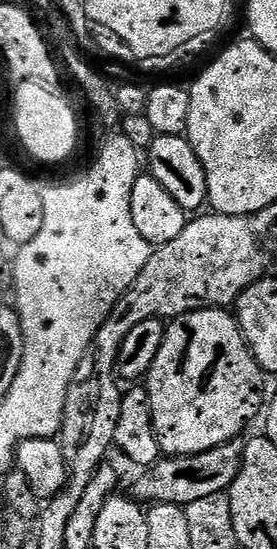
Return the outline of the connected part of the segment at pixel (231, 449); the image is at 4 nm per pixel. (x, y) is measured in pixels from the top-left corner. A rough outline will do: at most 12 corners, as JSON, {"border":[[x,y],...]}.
{"border":[[240,439],[164,457],[130,488],[140,503],[188,506],[227,492]]}

